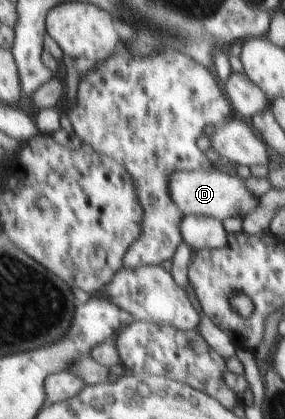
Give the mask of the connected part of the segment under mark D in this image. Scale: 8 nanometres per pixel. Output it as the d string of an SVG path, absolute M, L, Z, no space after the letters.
M213 168L173 173L170 178L169 194L172 195L177 209L181 209L183 216L210 216L219 222L235 216L243 219L255 211L260 203L260 198L249 189L248 183L239 175L226 175L223 171Z

